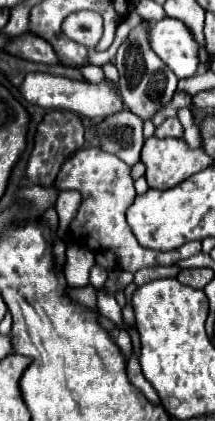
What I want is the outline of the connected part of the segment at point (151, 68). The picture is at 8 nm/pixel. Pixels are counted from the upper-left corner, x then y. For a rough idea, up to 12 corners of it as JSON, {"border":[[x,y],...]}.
{"border":[[139,24],[115,66],[125,106],[151,120],[179,80]]}

